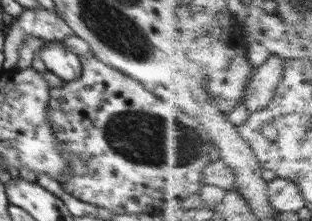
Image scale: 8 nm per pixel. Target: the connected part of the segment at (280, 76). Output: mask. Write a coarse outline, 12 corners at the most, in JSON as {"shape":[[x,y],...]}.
{"shape":[[274,53],[255,70],[243,102],[252,114],[269,107],[284,79]]}

